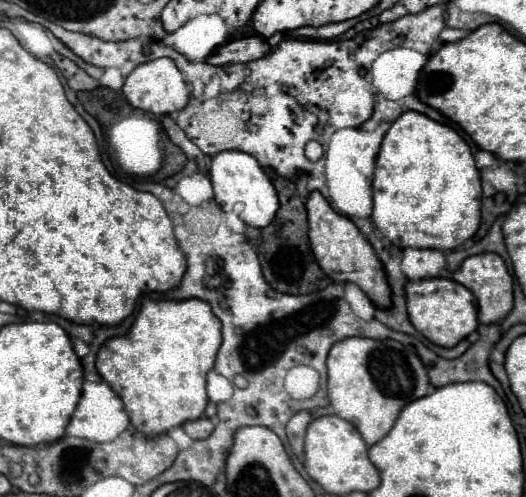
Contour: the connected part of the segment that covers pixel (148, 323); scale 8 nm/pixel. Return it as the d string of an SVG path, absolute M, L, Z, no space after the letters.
M144 298L130 332L126 336L110 338L100 348L96 358L96 370L102 380L108 382L110 388L114 388L114 392L118 392L118 396L122 398L132 428L144 436L160 436L176 426L204 416L204 408L208 404L206 376L214 366L220 342L220 322L218 318L214 318L210 304L194 298L182 302Z

